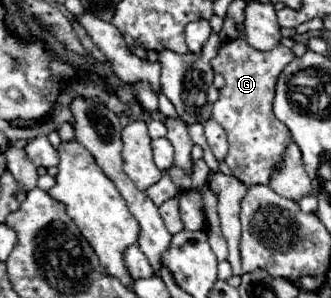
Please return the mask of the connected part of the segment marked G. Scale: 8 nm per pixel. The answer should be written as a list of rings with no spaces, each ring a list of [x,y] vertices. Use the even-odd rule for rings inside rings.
[[[235,38],[221,44],[219,54],[211,60],[213,70],[221,72],[225,78],[225,86],[219,90],[219,100],[213,106],[213,120],[227,132],[229,152],[225,162],[233,176],[237,176],[245,186],[269,184],[271,174],[275,174],[283,162],[287,146],[293,142],[287,126],[273,114],[277,76],[293,58],[293,50],[283,44],[269,52],[259,52],[243,38]]]

